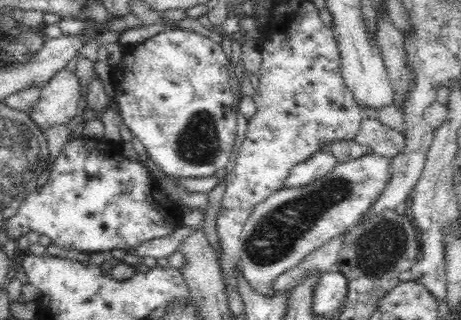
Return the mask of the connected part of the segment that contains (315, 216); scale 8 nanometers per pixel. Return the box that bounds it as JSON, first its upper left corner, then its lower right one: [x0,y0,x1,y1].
[239,153,390,295]

